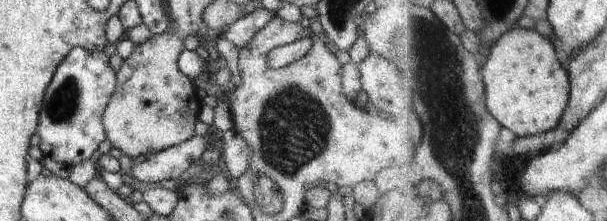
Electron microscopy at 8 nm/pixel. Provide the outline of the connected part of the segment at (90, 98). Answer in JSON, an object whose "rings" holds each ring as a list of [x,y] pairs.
{"rings":[[[75,47],[56,68],[54,77],[44,93],[37,127],[42,143],[38,148],[44,156],[64,164],[69,169],[90,160],[94,151],[98,149],[98,145],[107,138],[102,118],[112,94],[116,91],[117,84],[116,73],[110,66],[108,59],[109,57],[104,52],[89,52]]]}

